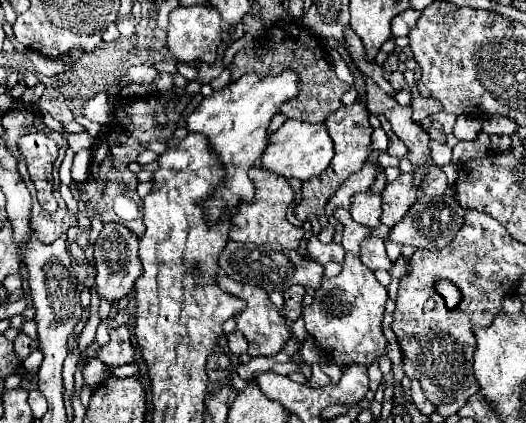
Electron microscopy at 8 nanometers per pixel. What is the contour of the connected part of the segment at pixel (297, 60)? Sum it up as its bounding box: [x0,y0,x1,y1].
[231,20,351,122]

